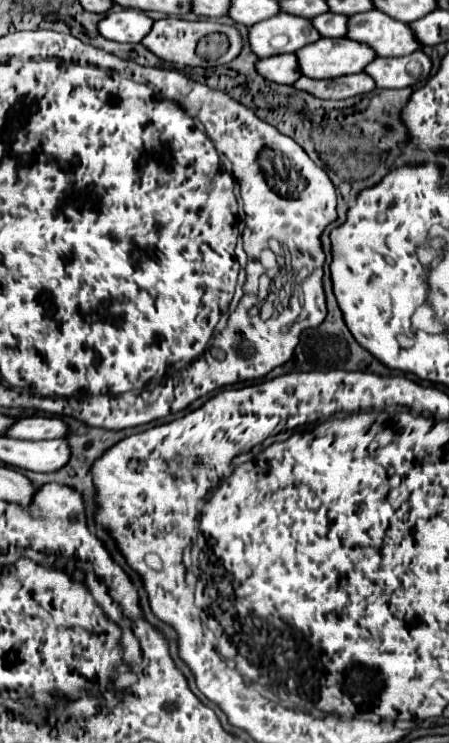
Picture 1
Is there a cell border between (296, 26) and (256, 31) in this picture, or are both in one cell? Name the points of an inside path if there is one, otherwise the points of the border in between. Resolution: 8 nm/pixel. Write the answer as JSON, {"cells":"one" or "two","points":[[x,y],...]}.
{"cells":"one","points":[[276,24]]}

